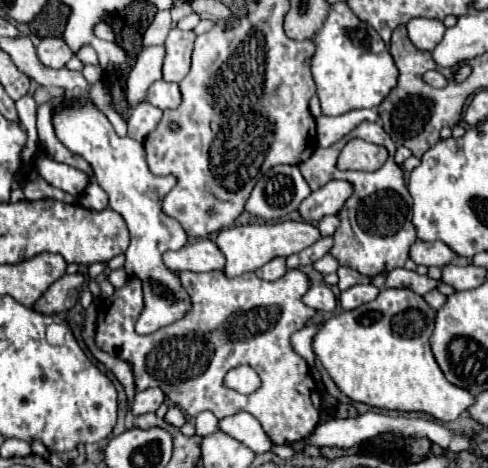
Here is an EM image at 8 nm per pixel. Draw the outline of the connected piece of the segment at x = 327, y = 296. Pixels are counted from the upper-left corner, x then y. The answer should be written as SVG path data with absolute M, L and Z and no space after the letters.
M313 284L313 286L309 286L309 290L303 296L303 302L309 308L315 308L319 312L331 312L337 306L337 300L335 300L333 292L325 284Z

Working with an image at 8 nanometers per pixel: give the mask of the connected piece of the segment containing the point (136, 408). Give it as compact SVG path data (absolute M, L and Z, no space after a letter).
M147 388L147 390L135 394L131 412L133 412L133 416L155 412L163 404L163 400L165 400L165 396L163 396L163 392L159 388Z

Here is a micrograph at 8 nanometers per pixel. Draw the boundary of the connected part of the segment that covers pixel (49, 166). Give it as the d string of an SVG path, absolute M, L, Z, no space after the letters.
M45 154L37 158L37 172L45 182L49 182L51 186L55 186L67 194L73 194L73 196L83 194L83 190L89 184L89 180L83 172L79 172L67 164L61 164L61 162L53 162Z

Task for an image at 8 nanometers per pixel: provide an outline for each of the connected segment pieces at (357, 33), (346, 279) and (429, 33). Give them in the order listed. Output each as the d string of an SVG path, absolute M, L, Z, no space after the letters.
M345 2L329 4L329 14L321 26L321 30L313 36L315 54L311 56L311 74L317 84L317 96L321 100L321 110L325 116L341 116L351 110L359 108L377 108L383 98L391 92L391 88L397 84L397 66L381 40L381 36L365 22L361 22L351 8Z
M343 266L337 270L337 276L339 276L339 284L337 286L341 290L347 290L347 288L351 288L355 284L369 284L371 282L369 276L361 276L359 272L355 272L351 268L343 268Z
M413 18L407 22L407 32L409 40L413 42L415 48L431 52L443 38L445 26L441 20L431 20L431 18Z

